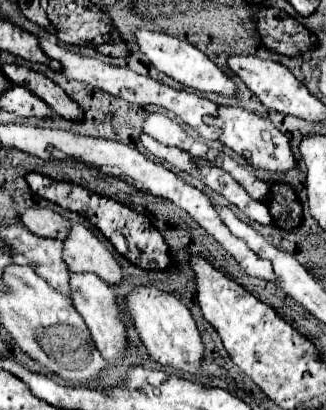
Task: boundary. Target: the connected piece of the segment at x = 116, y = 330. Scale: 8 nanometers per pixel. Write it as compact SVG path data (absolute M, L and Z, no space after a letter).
M69 272L69 284L71 284L73 306L83 316L83 320L85 320L89 332L91 332L91 338L95 342L95 348L101 352L101 356L109 364L115 364L125 352L127 334L125 334L123 322L119 320L119 306L117 306L113 290L109 288L107 282L103 282L99 276L95 276L91 272L83 272L83 274Z

